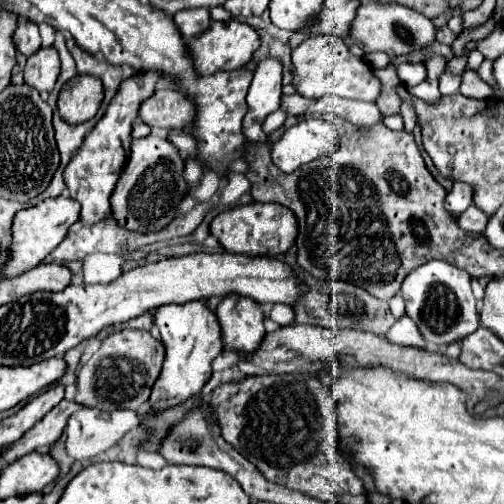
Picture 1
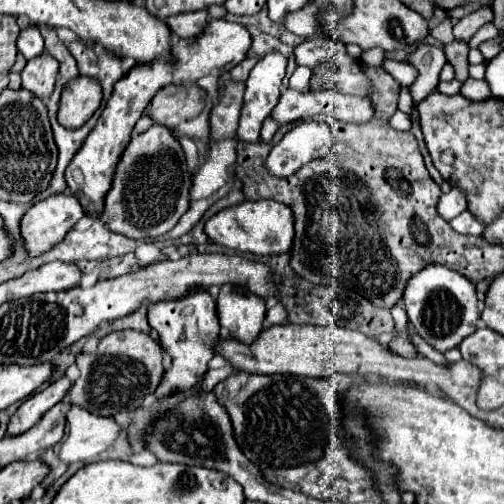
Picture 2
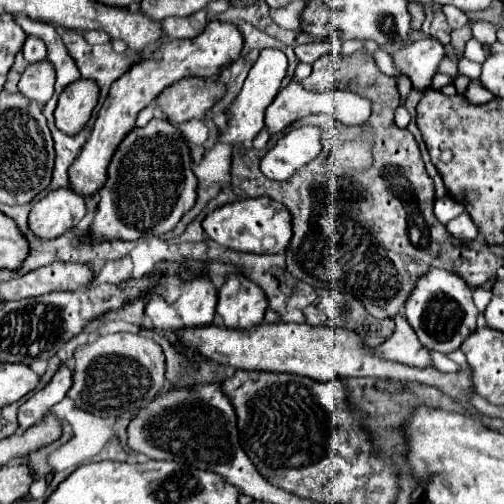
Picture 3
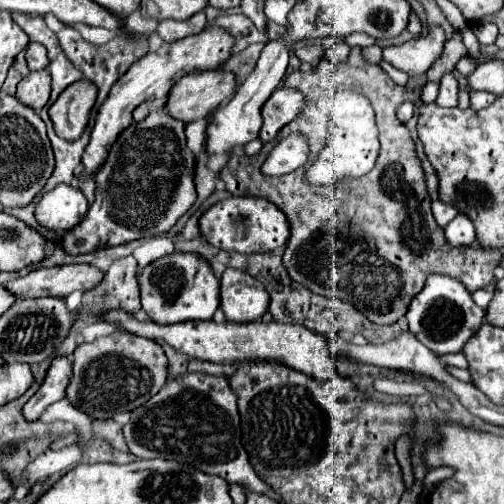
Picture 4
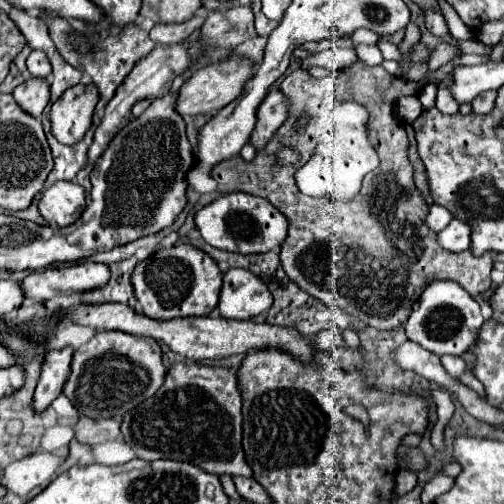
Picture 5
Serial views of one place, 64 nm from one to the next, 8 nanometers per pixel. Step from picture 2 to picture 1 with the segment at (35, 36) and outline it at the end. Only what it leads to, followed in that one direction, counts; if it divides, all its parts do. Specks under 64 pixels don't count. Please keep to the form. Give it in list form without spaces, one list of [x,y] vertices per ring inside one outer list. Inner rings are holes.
[[[30,20],[16,26],[16,32],[12,34],[12,40],[14,40],[16,48],[18,48],[24,56],[32,56],[32,54],[42,46],[38,24],[34,24],[34,22],[30,22]]]

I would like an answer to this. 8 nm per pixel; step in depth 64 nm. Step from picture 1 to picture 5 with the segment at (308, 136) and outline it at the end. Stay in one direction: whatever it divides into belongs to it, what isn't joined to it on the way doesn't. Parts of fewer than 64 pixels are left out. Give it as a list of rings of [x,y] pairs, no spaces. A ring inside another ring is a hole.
[[[284,147],[277,153],[278,164],[280,166],[287,166],[296,163],[299,160],[297,151]]]

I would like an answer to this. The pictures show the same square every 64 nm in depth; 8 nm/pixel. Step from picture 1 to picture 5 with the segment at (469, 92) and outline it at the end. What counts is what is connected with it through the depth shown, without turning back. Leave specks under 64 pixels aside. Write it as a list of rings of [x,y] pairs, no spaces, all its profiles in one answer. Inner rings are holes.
[[[494,90],[482,92],[480,96],[476,96],[476,100],[472,100],[472,112],[488,114],[494,108],[494,100],[496,100],[496,92]]]

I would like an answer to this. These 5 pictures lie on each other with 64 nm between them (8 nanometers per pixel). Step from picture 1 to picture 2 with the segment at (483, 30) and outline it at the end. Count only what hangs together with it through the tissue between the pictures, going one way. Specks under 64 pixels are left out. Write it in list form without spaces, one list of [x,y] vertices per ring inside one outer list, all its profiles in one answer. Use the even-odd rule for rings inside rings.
[[[454,40],[454,42],[450,42],[450,44],[446,44],[446,48],[444,48],[444,52],[446,52],[446,58],[448,58],[448,62],[452,62],[454,64],[454,68],[456,68],[456,76],[455,78],[464,83],[468,76],[468,50],[470,50],[470,46],[468,46],[468,42],[464,42],[464,40]]]

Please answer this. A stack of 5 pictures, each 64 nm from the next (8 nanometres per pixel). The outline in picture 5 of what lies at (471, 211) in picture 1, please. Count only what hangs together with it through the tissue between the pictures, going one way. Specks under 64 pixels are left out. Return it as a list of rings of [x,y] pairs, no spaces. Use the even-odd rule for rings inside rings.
[[[454,218],[442,232],[440,232],[440,246],[450,252],[462,252],[470,248],[470,226],[460,218]]]

